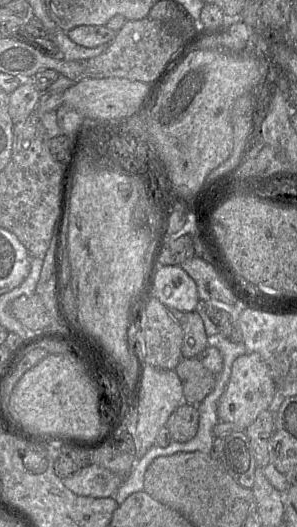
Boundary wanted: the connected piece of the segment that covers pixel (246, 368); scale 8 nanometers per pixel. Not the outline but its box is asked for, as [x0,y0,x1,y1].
[218,352,276,431]

